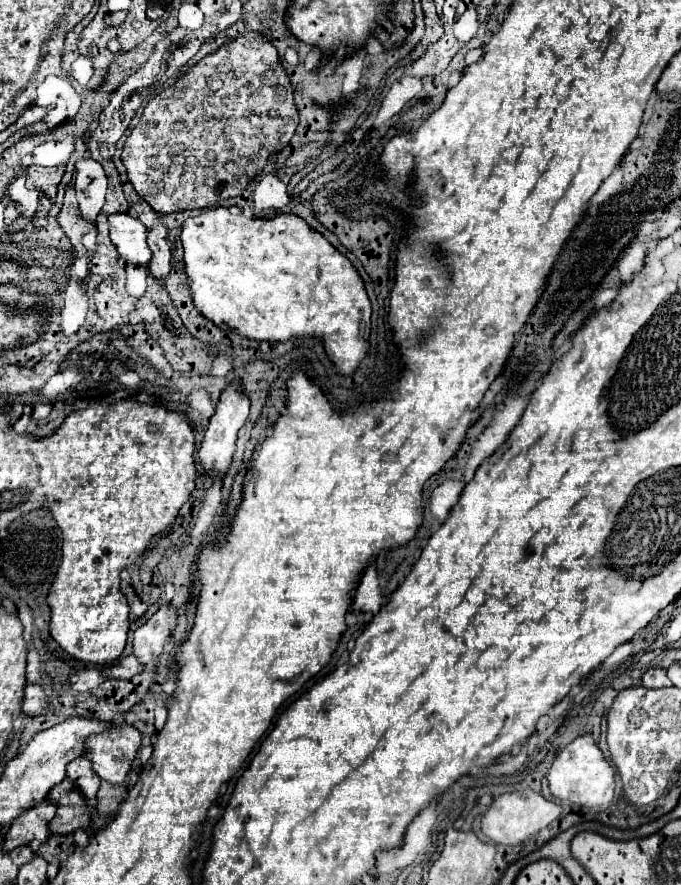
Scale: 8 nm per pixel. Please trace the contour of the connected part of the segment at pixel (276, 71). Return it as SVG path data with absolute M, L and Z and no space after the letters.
M244 33L238 39L234 39L232 43L222 45L218 51L214 51L212 55L206 55L200 63L196 63L194 67L190 67L180 79L176 79L174 85L170 85L168 89L164 89L162 93L158 93L144 109L144 115L140 119L140 123L134 127L134 131L130 133L130 137L126 139L124 147L122 147L122 163L126 165L128 171L128 179L134 185L134 189L138 191L138 195L158 213L176 213L176 211L184 211L184 209L202 209L202 207L212 207L218 201L224 201L228 197L236 197L240 195L248 183L252 183L256 177L260 177L264 173L264 167L268 165L268 159L272 159L276 153L280 153L292 139L294 131L298 127L298 111L292 99L292 87L290 87L290 79L286 77L280 61L278 61L278 53L276 49L270 45L270 41L266 41L260 33Z

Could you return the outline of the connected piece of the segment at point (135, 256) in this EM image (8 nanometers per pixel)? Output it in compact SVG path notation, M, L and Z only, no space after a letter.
M116 213L110 215L110 239L118 249L118 255L138 267L146 267L152 259L152 251L146 241L146 227L140 219L132 217L130 213Z

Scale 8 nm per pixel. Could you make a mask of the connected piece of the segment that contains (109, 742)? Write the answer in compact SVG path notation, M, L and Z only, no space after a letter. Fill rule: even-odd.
M134 727L122 731L108 731L102 735L92 735L86 745L86 757L94 763L94 771L100 779L120 785L124 783L132 761L140 749L140 733Z

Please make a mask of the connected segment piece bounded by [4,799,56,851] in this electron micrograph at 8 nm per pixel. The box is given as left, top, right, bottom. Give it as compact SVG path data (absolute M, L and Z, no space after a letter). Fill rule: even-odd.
M44 799L42 803L22 811L6 833L4 851L12 851L20 845L30 845L32 841L44 843L50 837L48 823L54 815L56 815L56 803L52 803L50 799Z

